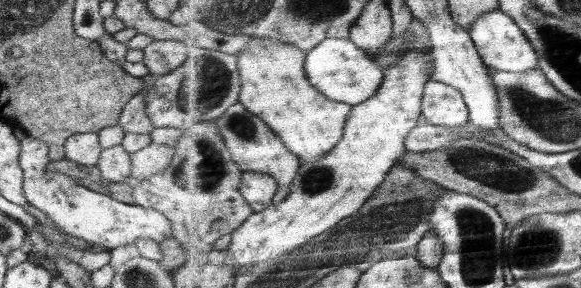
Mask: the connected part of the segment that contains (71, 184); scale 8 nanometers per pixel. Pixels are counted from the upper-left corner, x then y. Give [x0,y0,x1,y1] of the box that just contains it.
[20,136,173,249]

